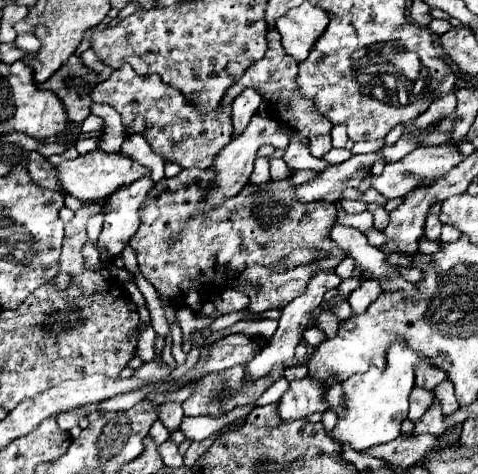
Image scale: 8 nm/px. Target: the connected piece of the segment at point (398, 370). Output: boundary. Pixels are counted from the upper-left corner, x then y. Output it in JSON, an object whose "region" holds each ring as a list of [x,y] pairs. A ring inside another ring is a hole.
{"region":[[[395,340],[387,352],[387,368],[385,372],[377,372],[375,368],[367,370],[365,374],[355,374],[349,376],[347,380],[343,380],[343,408],[345,414],[337,418],[335,428],[329,432],[329,436],[341,444],[347,444],[355,450],[365,450],[377,444],[385,444],[391,442],[393,438],[397,438],[401,434],[401,422],[407,418],[407,408],[409,408],[409,394],[413,390],[413,366],[419,362],[419,356],[407,348],[407,344],[403,340]]]}

